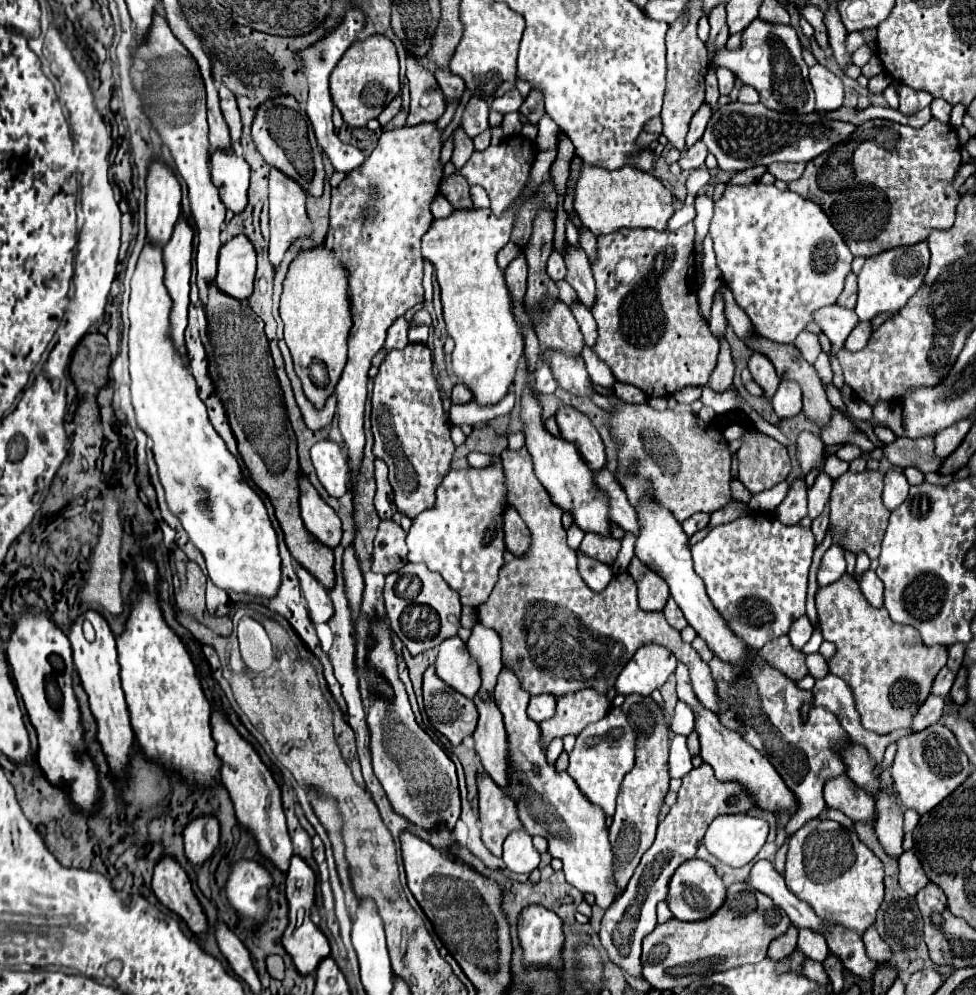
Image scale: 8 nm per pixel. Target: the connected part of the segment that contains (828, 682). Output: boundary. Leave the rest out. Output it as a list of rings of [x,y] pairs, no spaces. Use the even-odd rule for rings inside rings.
[[[831,673],[825,679],[815,681],[813,693],[815,693],[815,703],[819,707],[825,707],[831,713],[835,713],[839,717],[843,729],[847,731],[849,739],[853,743],[857,743],[857,745],[863,745],[877,765],[883,763],[885,747],[891,741],[895,741],[901,735],[905,735],[901,731],[893,731],[891,735],[877,735],[877,733],[871,733],[871,731],[863,729],[849,685],[843,679],[831,675]]]

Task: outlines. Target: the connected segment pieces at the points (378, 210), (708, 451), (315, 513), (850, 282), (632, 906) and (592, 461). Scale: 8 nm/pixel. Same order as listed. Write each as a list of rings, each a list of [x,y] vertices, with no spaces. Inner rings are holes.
[[[421,123],[415,127],[399,127],[393,131],[385,131],[367,157],[367,161],[351,171],[339,187],[331,193],[331,227],[333,227],[333,249],[337,251],[339,263],[349,271],[349,295],[351,295],[351,315],[353,327],[349,333],[349,359],[341,373],[341,379],[335,387],[337,395],[337,413],[339,413],[339,429],[345,443],[345,455],[349,461],[351,479],[355,479],[355,467],[359,467],[359,459],[363,459],[365,435],[363,435],[363,415],[367,401],[367,381],[371,359],[375,353],[383,349],[385,333],[391,323],[401,317],[407,309],[415,307],[423,301],[423,255],[421,255],[421,237],[433,223],[431,201],[439,193],[443,165],[439,163],[441,151],[441,131],[435,129],[435,123]]]
[[[619,401],[611,421],[611,435],[621,441],[615,477],[633,505],[647,483],[651,483],[655,497],[673,511],[679,523],[697,511],[713,513],[731,501],[731,453],[727,441],[713,423],[701,421],[691,411],[655,411],[647,403],[627,405]]]
[[[303,473],[299,475],[299,507],[307,531],[313,533],[323,545],[335,547],[341,541],[341,521],[337,513],[321,499]]]
[[[849,275],[845,281],[845,289],[837,299],[837,305],[847,307],[847,309],[855,309],[855,301],[857,301],[857,275]]]
[[[703,763],[697,769],[691,769],[683,777],[683,785],[677,791],[677,803],[667,813],[665,821],[657,827],[657,837],[653,845],[643,855],[639,867],[635,869],[627,889],[623,895],[605,911],[601,921],[599,939],[607,949],[609,959],[627,971],[635,979],[643,979],[641,975],[641,941],[647,933],[651,933],[657,925],[655,907],[659,901],[667,897],[667,883],[679,863],[695,857],[697,845],[703,841],[703,835],[711,821],[723,813],[747,813],[753,807],[753,799],[747,791],[737,783],[721,783],[715,779],[711,765]]]
[[[561,405],[555,413],[555,419],[559,423],[559,431],[561,437],[571,441],[581,457],[585,459],[585,463],[597,471],[605,467],[605,449],[603,449],[603,441],[597,433],[597,429],[593,427],[593,423],[589,421],[589,417],[581,411],[577,411],[575,407],[569,405]]]

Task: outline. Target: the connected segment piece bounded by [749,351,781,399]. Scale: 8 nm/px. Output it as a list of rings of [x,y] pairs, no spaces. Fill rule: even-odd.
[[[755,351],[751,355],[751,359],[749,359],[749,371],[751,371],[753,379],[763,387],[765,397],[771,399],[775,395],[775,391],[777,391],[777,385],[781,383],[781,379],[775,373],[773,363],[763,353],[757,353]]]

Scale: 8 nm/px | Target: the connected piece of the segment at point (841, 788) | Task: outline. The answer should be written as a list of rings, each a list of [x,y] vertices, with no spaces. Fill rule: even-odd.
[[[847,775],[835,777],[825,783],[825,803],[831,809],[843,811],[853,821],[875,823],[877,819],[875,799],[859,785],[851,783]]]

